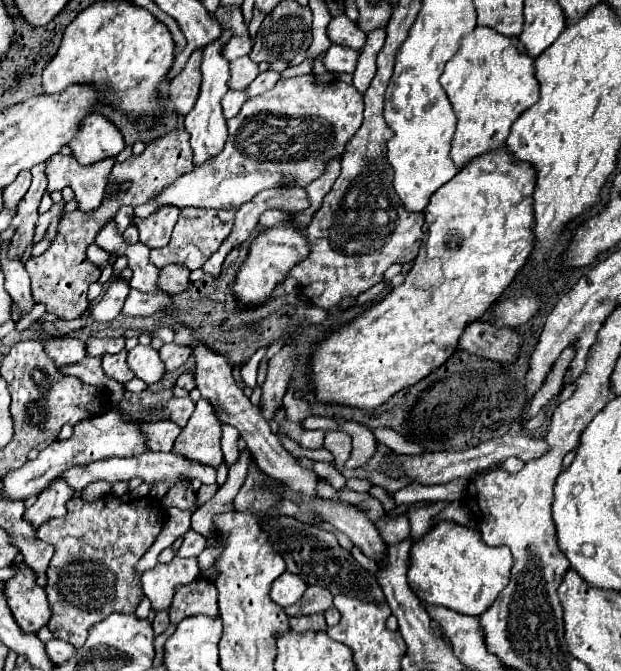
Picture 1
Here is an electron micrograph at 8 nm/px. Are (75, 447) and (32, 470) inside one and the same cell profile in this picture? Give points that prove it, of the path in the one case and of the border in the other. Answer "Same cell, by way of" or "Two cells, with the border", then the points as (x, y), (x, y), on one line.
Same cell, by way of (42, 463)

